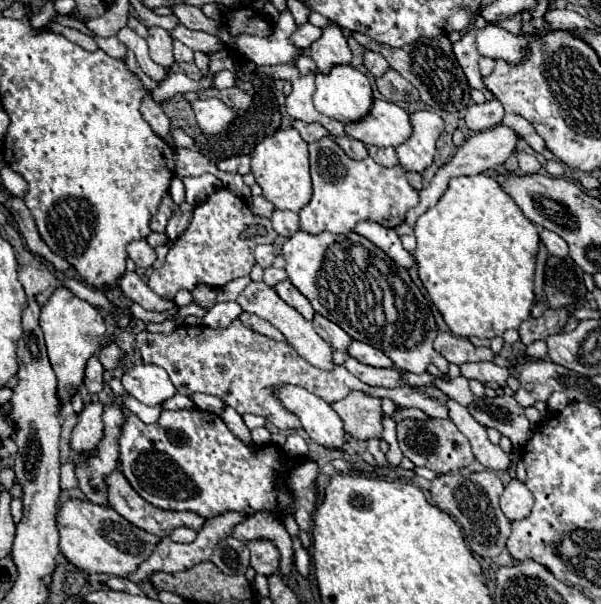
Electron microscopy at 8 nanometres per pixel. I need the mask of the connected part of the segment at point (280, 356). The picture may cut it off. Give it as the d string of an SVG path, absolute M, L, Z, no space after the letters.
M234 320L224 330L212 330L206 326L178 326L172 334L152 334L144 330L136 336L136 346L142 352L144 364L162 366L168 372L178 394L188 396L194 392L202 392L218 396L238 414L264 416L282 432L298 430L300 426L298 418L288 410L284 410L280 402L270 396L268 386L272 384L302 386L329 404L342 400L352 390L364 390L372 396L390 398L394 400L396 406L420 408L432 418L448 418L448 408L444 408L444 400L448 400L448 396L440 388L428 388L428 392L424 392L424 388L412 388L412 386L404 388L364 386L344 366L336 366L332 372L324 372L322 368L316 368L308 364L302 356L298 356L298 352L292 346L284 342L274 342L268 336L252 332L240 320Z

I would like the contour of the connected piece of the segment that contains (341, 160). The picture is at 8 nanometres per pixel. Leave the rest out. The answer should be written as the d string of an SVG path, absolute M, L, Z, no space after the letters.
M330 136L308 144L308 148L314 194L312 200L298 212L300 228L304 232L320 234L328 230L334 234L348 234L360 220L374 220L386 228L396 228L404 222L406 210L420 202L418 190L408 184L402 166L384 168L370 156L360 162L350 160Z

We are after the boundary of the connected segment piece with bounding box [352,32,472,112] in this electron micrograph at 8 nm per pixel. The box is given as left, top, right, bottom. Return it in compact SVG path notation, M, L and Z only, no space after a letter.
M354 32L352 38L362 44L364 48L372 50L372 52L380 52L390 68L394 68L400 76L404 76L408 82L412 82L418 92L420 92L420 100L428 106L432 106L434 110L466 110L470 106L470 84L452 52L452 42L448 40L446 34L434 38L434 40L428 40L428 38L422 38L414 44L408 44L408 46L402 46L402 48L390 48L386 44L380 44L376 40L372 40L370 36L364 36L360 32Z

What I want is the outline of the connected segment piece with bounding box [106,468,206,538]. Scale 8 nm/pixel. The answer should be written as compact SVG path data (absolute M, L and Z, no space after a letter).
M116 468L114 472L110 472L110 474L106 476L106 488L108 488L108 504L110 504L110 508L114 508L120 516L124 516L124 518L126 518L128 522L132 522L134 526L138 526L138 528L142 528L142 530L146 530L146 532L150 532L150 534L154 534L154 536L164 538L164 536L168 536L168 534L170 534L174 528L178 528L178 526L188 526L188 528L192 528L192 530L200 530L200 528L206 524L206 520L204 520L202 516L194 514L194 512L168 512L168 510L160 510L160 508L148 504L148 502L128 484L128 480L126 480L124 474L120 472L120 468Z

